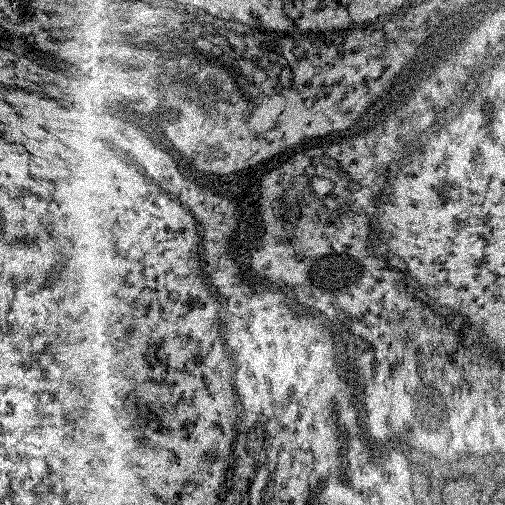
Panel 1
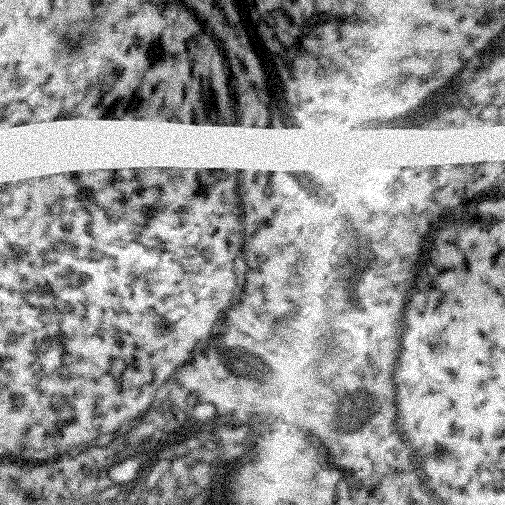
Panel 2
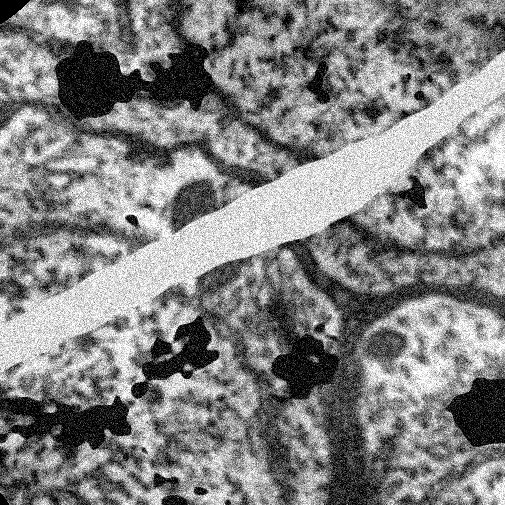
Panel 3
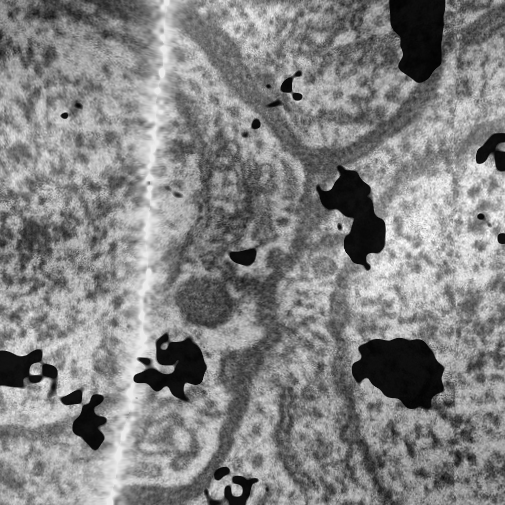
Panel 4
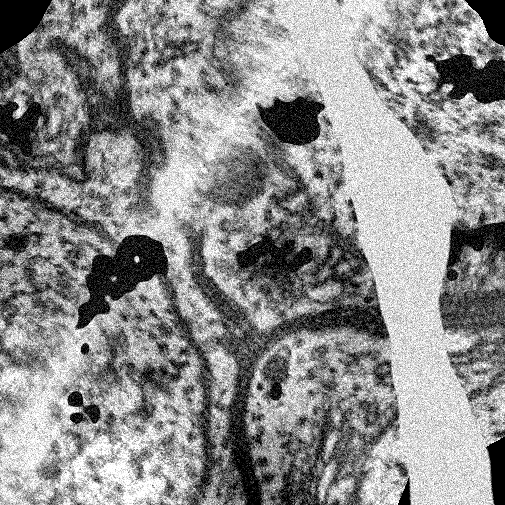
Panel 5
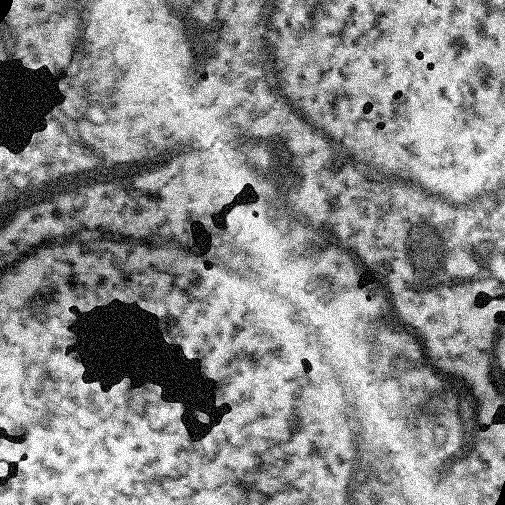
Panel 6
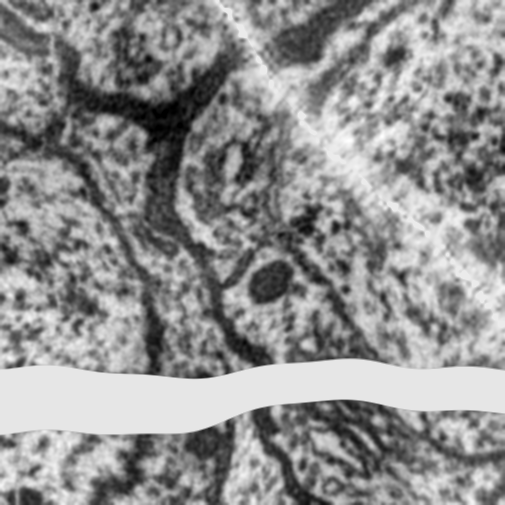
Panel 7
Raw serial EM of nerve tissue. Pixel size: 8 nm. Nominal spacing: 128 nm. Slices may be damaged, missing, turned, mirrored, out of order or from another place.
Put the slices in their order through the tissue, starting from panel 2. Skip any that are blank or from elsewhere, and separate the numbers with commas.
2, 6, 7, 4, 3, 5, 1

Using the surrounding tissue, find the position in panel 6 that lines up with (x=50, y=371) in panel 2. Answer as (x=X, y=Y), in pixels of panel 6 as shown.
(x=273, y=491)

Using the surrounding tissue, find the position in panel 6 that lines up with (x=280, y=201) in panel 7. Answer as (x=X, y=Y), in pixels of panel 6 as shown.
(x=227, y=288)

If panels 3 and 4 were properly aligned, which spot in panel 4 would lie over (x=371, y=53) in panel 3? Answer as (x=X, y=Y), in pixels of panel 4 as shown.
(x=474, y=301)

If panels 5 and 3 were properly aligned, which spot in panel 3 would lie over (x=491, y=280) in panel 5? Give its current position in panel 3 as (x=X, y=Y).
(x=282, y=483)

